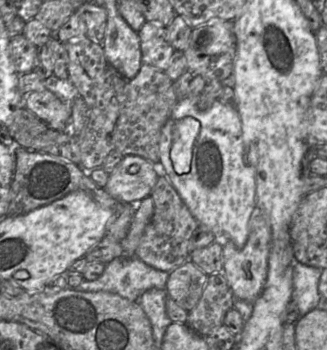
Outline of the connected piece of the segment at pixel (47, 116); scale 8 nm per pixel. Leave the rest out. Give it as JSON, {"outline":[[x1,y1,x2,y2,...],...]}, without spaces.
{"outline":[[48,89,29,93,24,106,53,130,64,131,70,123,71,110]]}

